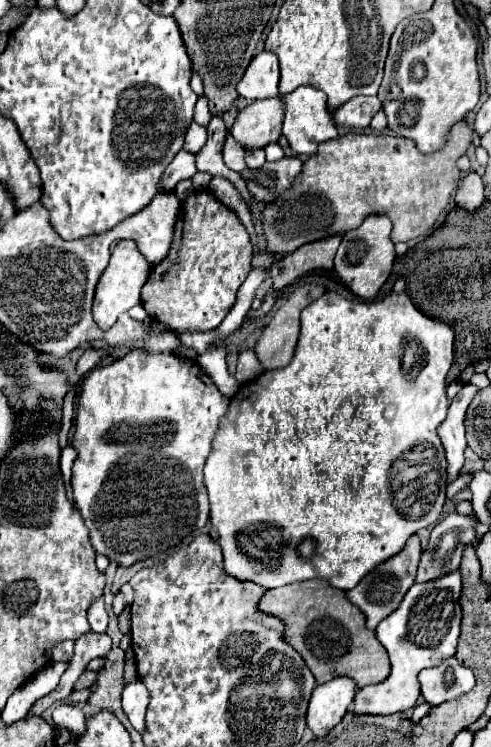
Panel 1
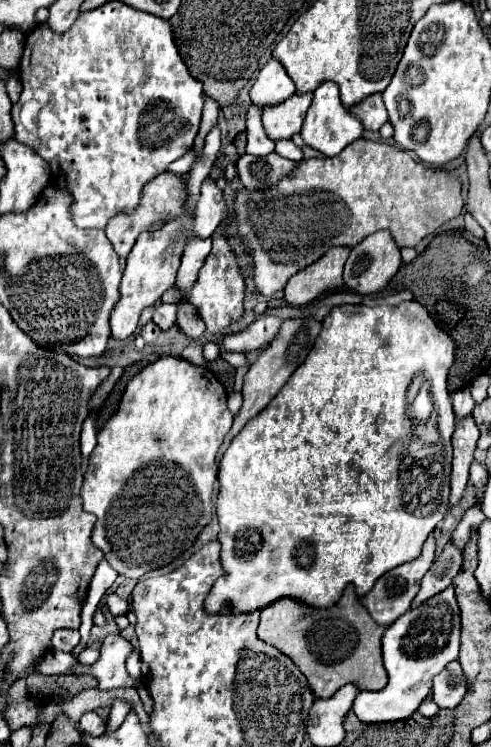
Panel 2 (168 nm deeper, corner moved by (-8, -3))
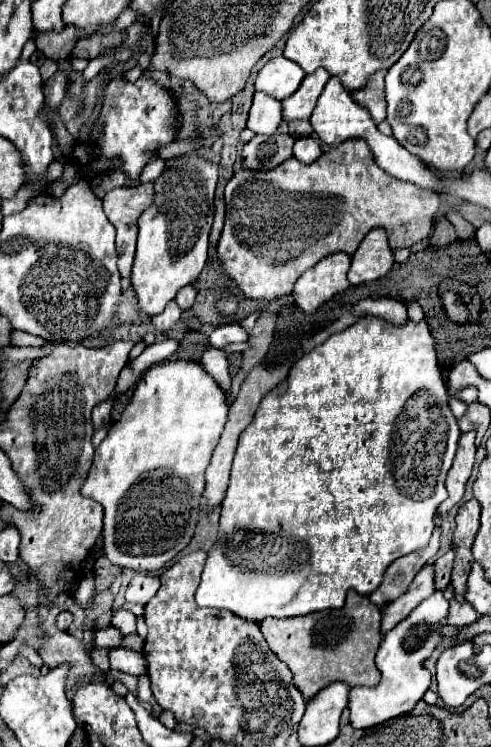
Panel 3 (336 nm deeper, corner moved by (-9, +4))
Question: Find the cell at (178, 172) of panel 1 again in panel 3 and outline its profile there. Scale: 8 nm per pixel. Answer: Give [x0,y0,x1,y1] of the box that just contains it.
[103,182,153,278]

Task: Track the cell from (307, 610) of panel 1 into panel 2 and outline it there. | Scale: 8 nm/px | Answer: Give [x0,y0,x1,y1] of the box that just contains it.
[258,585,388,699]

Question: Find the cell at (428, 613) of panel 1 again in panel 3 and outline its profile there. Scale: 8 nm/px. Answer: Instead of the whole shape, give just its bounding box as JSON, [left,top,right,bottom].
[349,592,449,728]

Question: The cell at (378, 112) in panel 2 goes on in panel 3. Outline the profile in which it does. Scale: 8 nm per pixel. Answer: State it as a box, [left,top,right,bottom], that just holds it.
[351,72,385,124]

